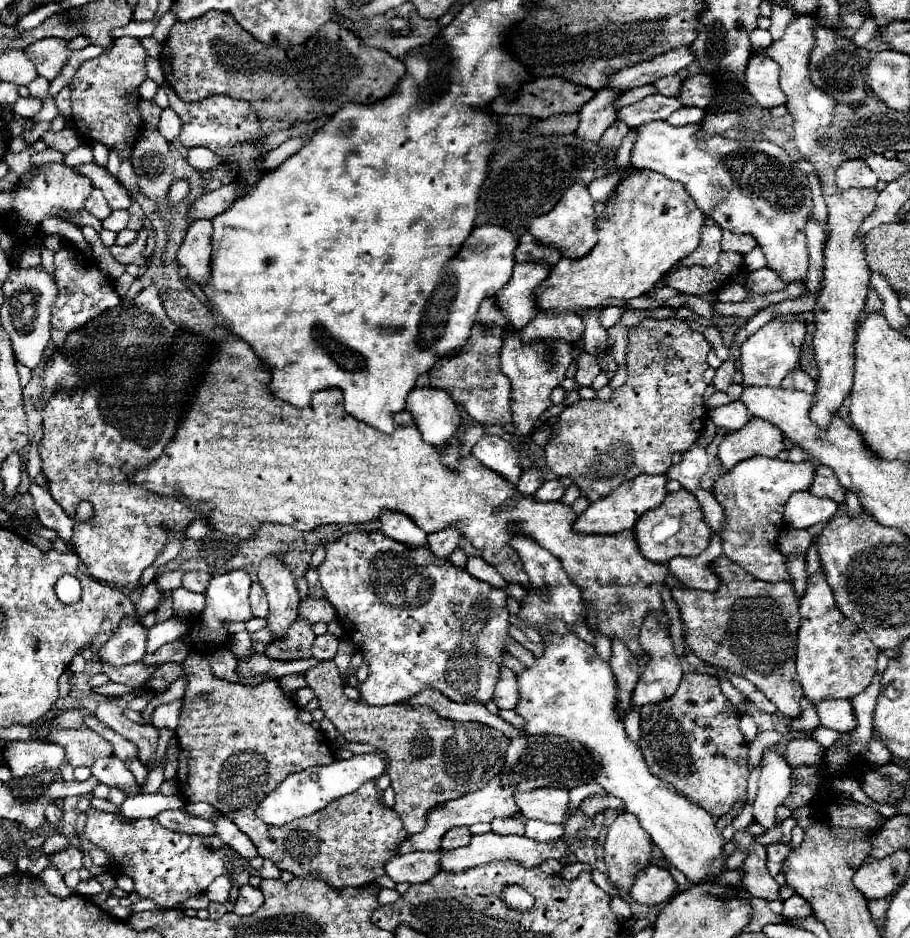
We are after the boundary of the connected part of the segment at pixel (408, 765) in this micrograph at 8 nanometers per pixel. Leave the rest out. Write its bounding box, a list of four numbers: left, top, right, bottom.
[306,660,510,834]

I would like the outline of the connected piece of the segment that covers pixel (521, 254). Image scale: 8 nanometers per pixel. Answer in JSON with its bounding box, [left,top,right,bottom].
[514,234,560,266]

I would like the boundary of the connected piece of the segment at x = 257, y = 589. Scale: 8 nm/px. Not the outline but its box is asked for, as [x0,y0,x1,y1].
[250,580,268,618]

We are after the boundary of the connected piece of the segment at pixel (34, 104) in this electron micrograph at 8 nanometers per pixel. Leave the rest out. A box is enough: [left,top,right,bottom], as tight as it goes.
[14,96,42,118]

